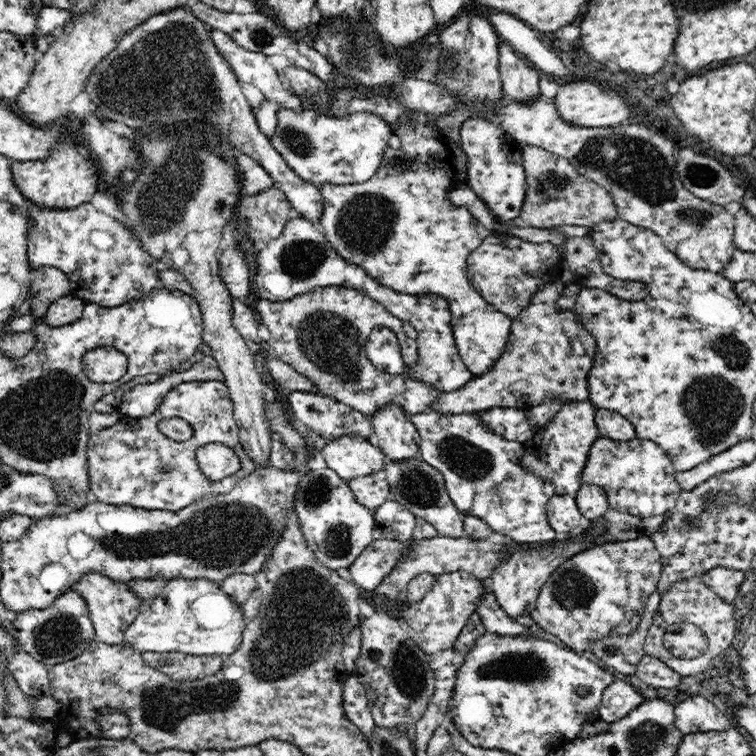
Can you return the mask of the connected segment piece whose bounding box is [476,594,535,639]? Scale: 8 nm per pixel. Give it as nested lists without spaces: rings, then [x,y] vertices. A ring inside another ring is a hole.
[[[488,594],[483,599],[483,602],[478,604],[476,614],[480,617],[482,625],[486,627],[488,633],[495,633],[500,636],[524,636],[534,639],[528,628],[518,624],[515,619],[506,615],[498,600],[492,594]]]

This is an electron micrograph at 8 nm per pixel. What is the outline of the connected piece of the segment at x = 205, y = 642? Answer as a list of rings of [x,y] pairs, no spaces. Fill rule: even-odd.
[[[206,579],[170,580],[158,597],[141,605],[141,614],[126,630],[125,642],[141,653],[181,652],[184,655],[218,655],[226,658],[241,646],[245,617],[221,588]]]

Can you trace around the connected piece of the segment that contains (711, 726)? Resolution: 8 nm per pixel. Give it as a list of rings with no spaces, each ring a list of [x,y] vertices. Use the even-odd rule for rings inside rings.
[[[697,695],[675,706],[675,724],[686,735],[733,727],[728,717],[712,701]]]

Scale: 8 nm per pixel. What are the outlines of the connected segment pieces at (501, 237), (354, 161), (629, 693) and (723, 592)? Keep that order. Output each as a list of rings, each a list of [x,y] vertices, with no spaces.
[[[493,232],[467,258],[466,275],[488,304],[510,318],[520,315],[536,292],[558,281],[566,263],[564,249],[552,241],[526,241],[510,232]]]
[[[288,108],[278,110],[278,122],[270,145],[289,164],[302,180],[320,187],[322,184],[360,184],[375,175],[382,162],[388,141],[394,132],[381,114],[359,111],[340,119],[304,109],[294,112]]]
[[[616,679],[603,693],[598,710],[599,718],[608,724],[620,720],[643,701],[637,688],[628,681]]]
[[[717,567],[708,570],[701,578],[702,583],[706,584],[712,593],[731,604],[738,596],[745,576],[744,572],[737,569]]]

